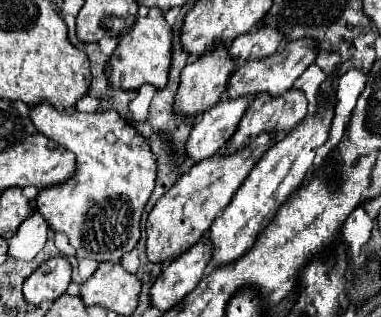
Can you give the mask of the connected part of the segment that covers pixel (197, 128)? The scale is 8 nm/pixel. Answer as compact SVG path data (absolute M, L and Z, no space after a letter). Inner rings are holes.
M247 98L221 100L215 108L199 116L185 144L187 158L197 164L209 156L215 156L223 148L223 144L227 144L229 136L237 130L237 124L245 114L247 106Z

